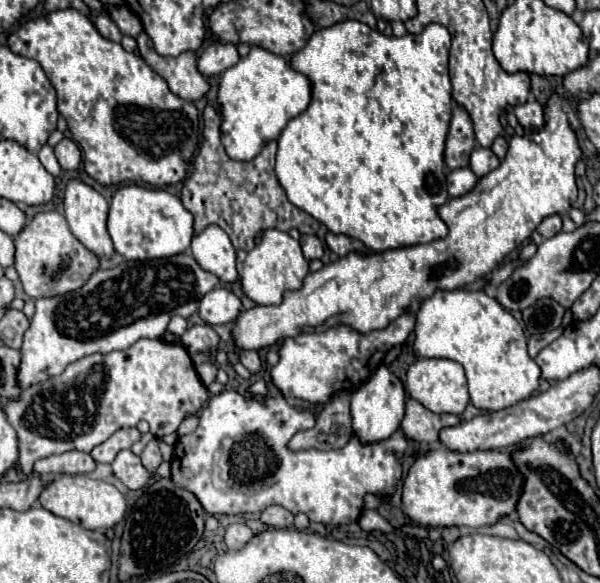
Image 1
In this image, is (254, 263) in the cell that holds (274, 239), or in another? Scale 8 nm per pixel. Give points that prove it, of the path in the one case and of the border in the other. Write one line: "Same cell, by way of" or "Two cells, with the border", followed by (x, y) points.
Same cell, by way of (260, 263)

